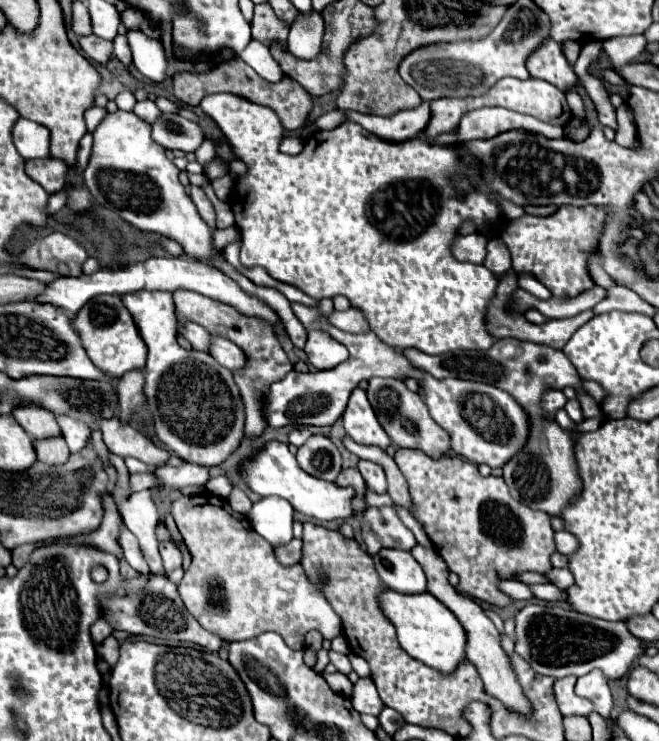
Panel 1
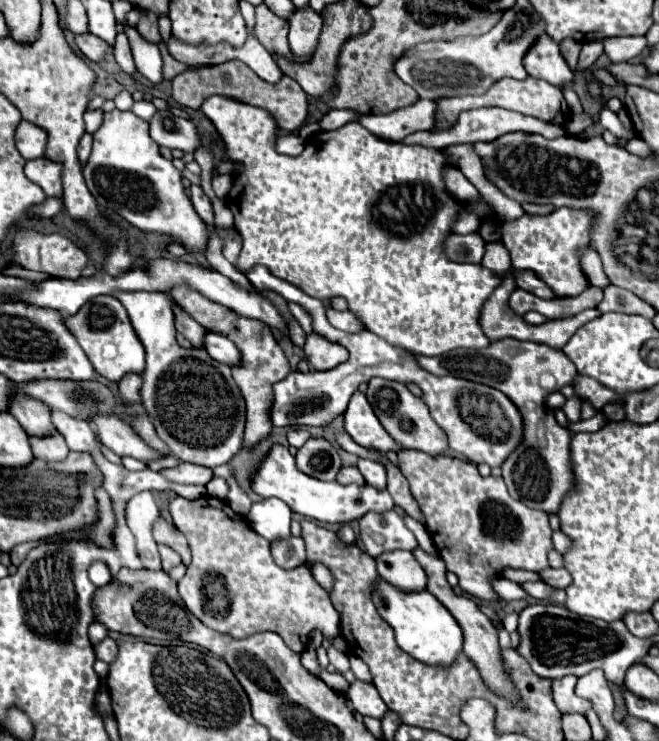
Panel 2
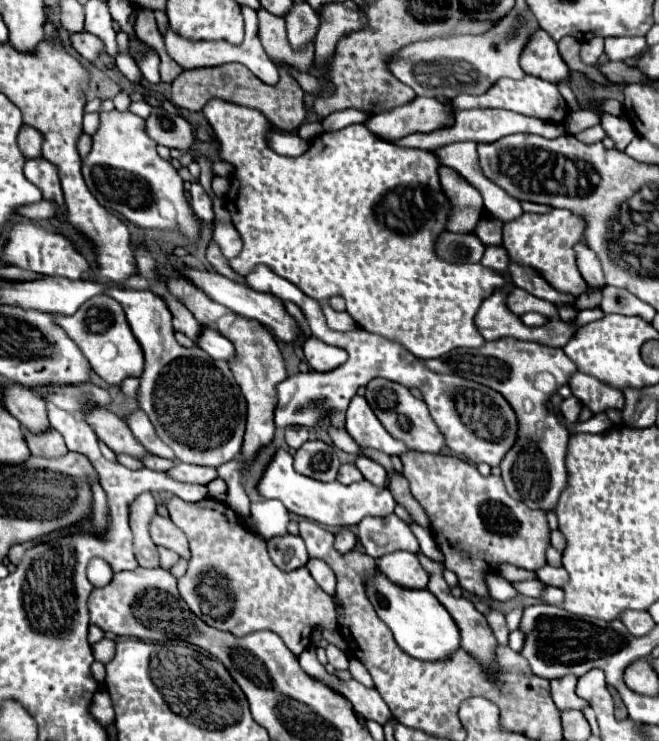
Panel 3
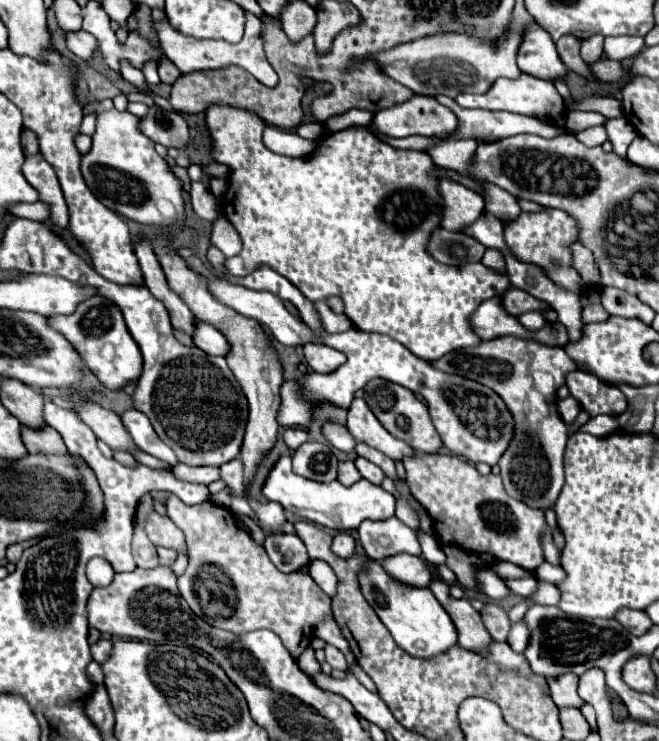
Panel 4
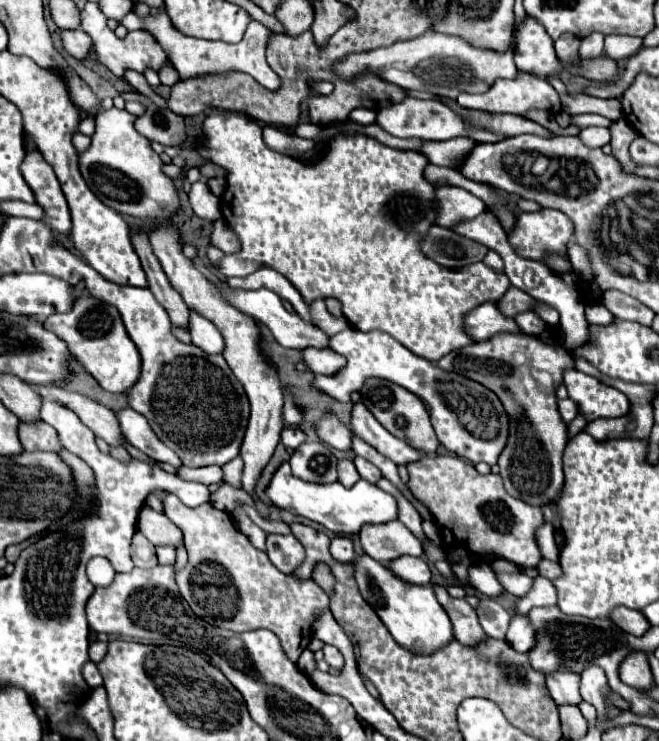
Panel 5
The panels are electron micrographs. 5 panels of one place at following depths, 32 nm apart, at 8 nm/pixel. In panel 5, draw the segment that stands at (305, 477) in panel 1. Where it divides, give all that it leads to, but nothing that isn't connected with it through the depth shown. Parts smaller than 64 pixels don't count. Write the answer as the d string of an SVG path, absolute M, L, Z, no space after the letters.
M288 460L282 462L278 466L278 470L274 472L270 484L266 486L266 494L282 510L290 510L302 518L322 524L324 528L328 528L336 534L356 534L362 524L388 522L388 520L394 520L396 512L398 512L396 498L392 494L380 490L376 484L358 480L352 488L344 488L340 482L332 482L332 484L302 482L302 478L292 474Z

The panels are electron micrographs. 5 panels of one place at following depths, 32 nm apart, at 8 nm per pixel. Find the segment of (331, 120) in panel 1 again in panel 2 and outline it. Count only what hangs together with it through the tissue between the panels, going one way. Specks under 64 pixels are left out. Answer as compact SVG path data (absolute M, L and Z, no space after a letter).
M330 110L320 118L318 124L322 130L334 130L334 128L344 126L346 122L352 122L354 118L356 118L354 110Z

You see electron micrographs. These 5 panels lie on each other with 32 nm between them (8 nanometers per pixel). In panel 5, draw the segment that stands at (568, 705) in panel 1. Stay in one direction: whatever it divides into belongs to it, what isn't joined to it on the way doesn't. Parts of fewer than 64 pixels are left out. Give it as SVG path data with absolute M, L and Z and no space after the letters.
M558 672L546 676L546 686L550 690L550 696L558 706L566 706L566 704L578 706L582 702L578 694L578 684L580 684L580 676L574 672Z

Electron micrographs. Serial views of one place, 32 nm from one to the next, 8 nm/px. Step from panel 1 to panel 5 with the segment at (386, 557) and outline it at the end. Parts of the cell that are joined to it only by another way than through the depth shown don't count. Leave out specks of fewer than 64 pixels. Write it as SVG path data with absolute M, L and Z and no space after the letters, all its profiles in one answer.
M410 556L394 558L394 562L388 562L386 568L408 584L416 586L430 584L430 566L428 562L424 562L424 558L410 558Z

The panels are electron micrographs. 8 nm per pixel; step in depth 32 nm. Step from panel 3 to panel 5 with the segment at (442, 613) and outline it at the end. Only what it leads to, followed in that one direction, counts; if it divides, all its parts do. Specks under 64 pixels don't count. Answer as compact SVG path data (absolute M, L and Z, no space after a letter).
M366 554L358 556L356 564L358 566L354 576L364 600L374 608L374 612L380 616L380 620L384 622L384 626L390 630L390 634L400 646L404 646L412 654L430 656L454 640L452 622L446 610L438 604L432 586L406 584L400 578L396 578L386 566L382 566L380 562L372 560Z

